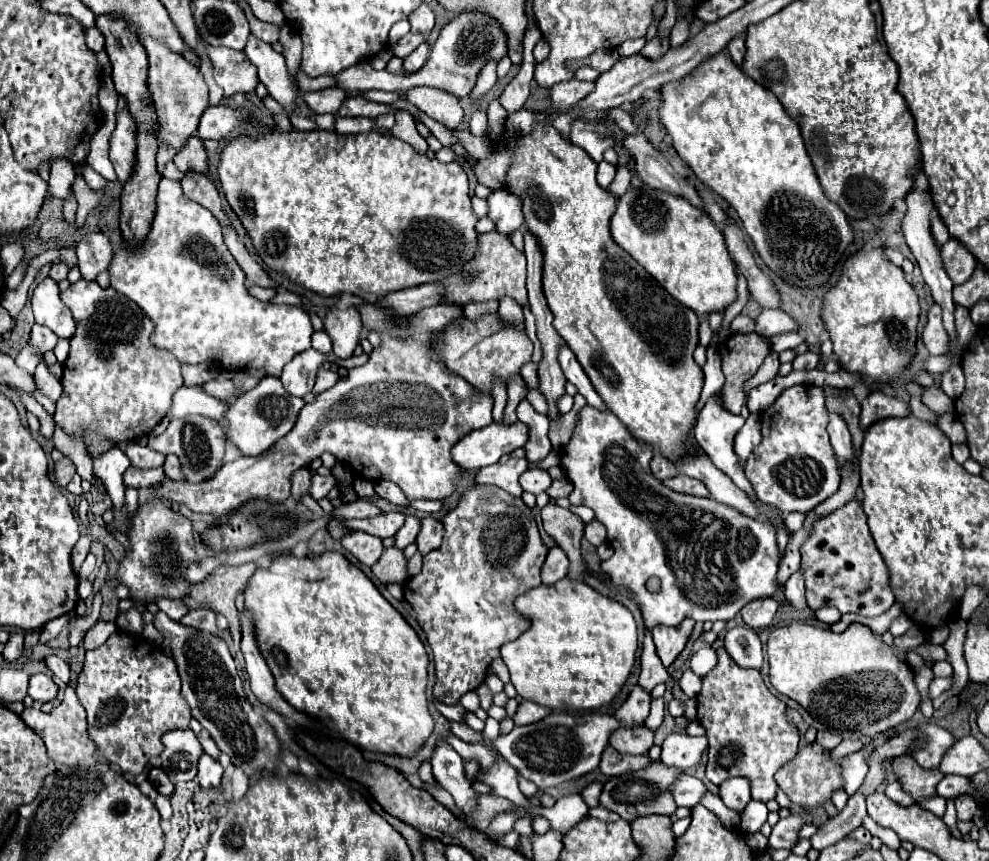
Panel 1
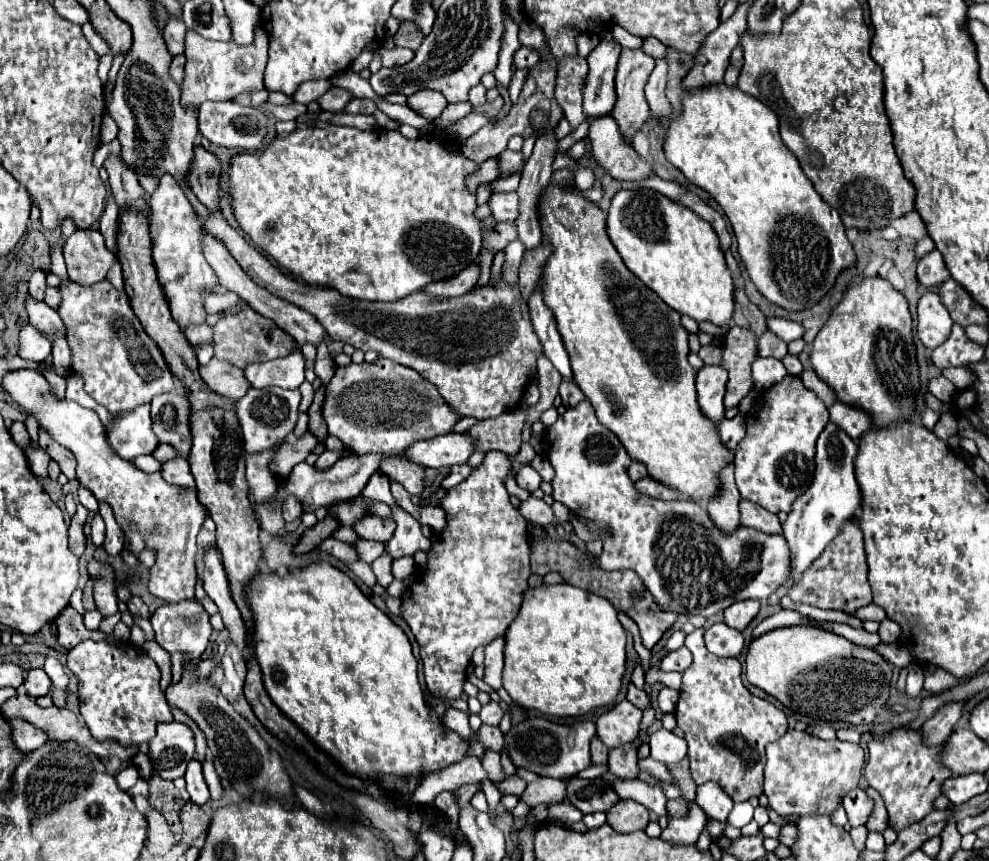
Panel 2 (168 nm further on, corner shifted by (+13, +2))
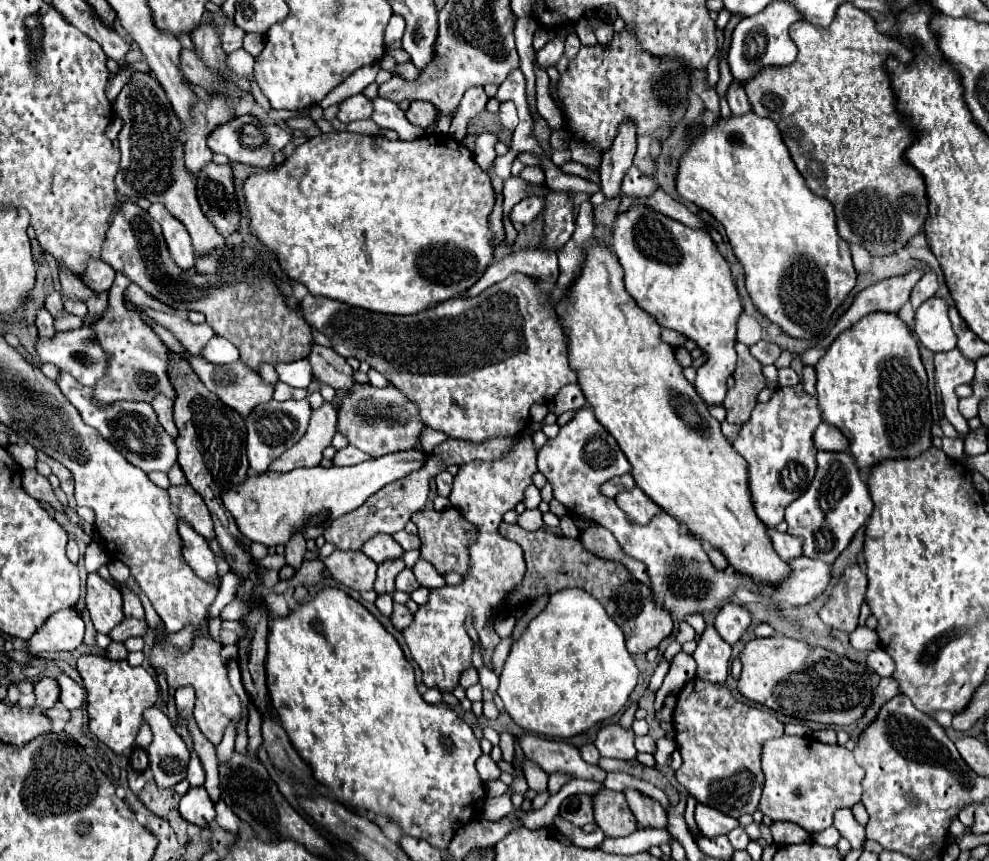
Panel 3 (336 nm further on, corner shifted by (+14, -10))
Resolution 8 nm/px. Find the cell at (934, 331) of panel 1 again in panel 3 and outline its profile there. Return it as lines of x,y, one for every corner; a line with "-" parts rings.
934,295
918,307
914,331
920,343
934,353
956,347
956,335
948,317
948,303
942,297

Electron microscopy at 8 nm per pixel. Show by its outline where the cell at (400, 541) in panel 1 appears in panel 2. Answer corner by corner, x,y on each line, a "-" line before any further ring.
357,541
355,543
357,547
357,553
359,553
359,559
361,561
367,561
367,563
373,563
381,553
385,553
385,543
377,543
377,541

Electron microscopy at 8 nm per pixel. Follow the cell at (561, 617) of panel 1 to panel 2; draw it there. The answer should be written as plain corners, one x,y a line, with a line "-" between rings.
567,583
529,587
519,615
505,631
503,653
503,689
513,703
553,717
573,717
617,697
625,673
625,629
605,597

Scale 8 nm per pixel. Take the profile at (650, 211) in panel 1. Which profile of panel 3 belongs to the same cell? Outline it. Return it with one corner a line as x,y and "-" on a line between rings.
632,205
626,213
618,215
614,225
614,243
612,251
616,253
622,269
626,291
636,299
636,303
654,319
658,319
660,327
674,329
682,333
686,339
694,341
698,349
706,355
706,363
698,367
694,387
698,395
706,401
706,405
722,403
726,397
726,381
736,369
736,323
742,313
742,301
732,279
730,267
726,259
718,253
710,235
702,229
690,229
662,213
656,213
642,205

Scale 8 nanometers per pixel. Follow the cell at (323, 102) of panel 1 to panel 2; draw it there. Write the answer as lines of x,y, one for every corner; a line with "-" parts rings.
331,87
323,97
317,99
317,103
321,105
323,111
333,111
333,113
343,111
349,101
351,101
351,95
339,87

